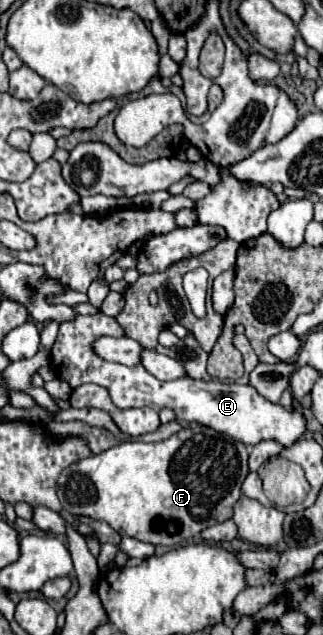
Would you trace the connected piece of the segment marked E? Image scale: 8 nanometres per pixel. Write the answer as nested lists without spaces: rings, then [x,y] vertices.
[[[103,312],[89,316],[77,314],[75,320],[61,322],[59,336],[51,348],[51,360],[49,360],[53,374],[65,380],[71,388],[89,382],[105,386],[117,408],[149,406],[155,412],[161,412],[161,408],[171,408],[179,422],[189,422],[189,424],[197,422],[201,426],[209,426],[247,446],[255,446],[263,440],[275,440],[283,446],[291,446],[307,430],[305,418],[297,410],[289,412],[279,404],[267,402],[263,396],[255,394],[255,388],[249,384],[243,386],[237,382],[219,382],[219,380],[205,382],[205,380],[193,380],[189,376],[173,382],[161,382],[153,374],[149,374],[141,364],[129,368],[117,362],[103,360],[93,350],[93,342],[101,336],[121,338],[125,336],[125,330],[119,326],[115,318]]]

